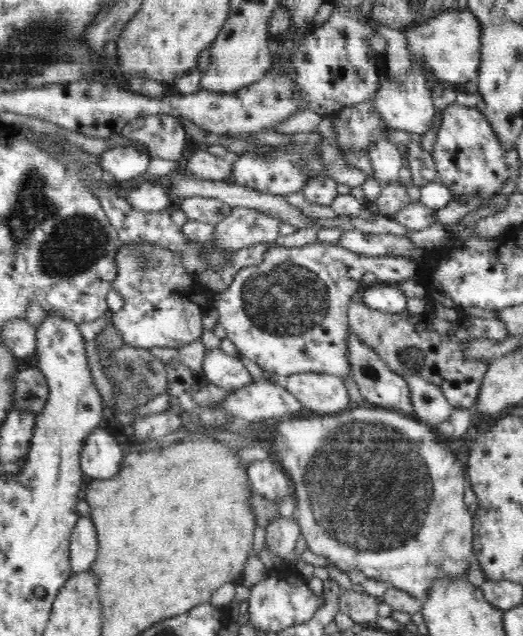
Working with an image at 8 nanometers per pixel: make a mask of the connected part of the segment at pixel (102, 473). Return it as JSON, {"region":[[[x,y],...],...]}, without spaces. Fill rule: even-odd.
{"region":[[[98,428],[87,440],[81,452],[82,471],[91,481],[115,479],[121,472],[123,448],[113,435]]]}

